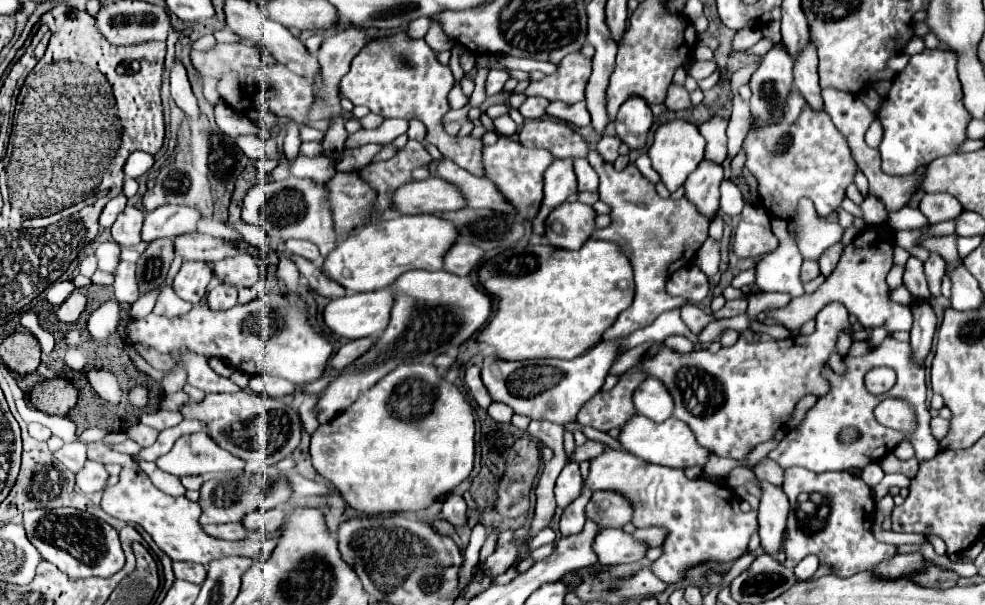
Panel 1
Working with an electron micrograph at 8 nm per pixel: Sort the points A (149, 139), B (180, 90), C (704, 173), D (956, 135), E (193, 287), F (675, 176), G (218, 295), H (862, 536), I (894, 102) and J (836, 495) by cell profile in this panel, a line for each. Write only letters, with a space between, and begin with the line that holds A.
A
B
C
D I
E
F
G
H J

